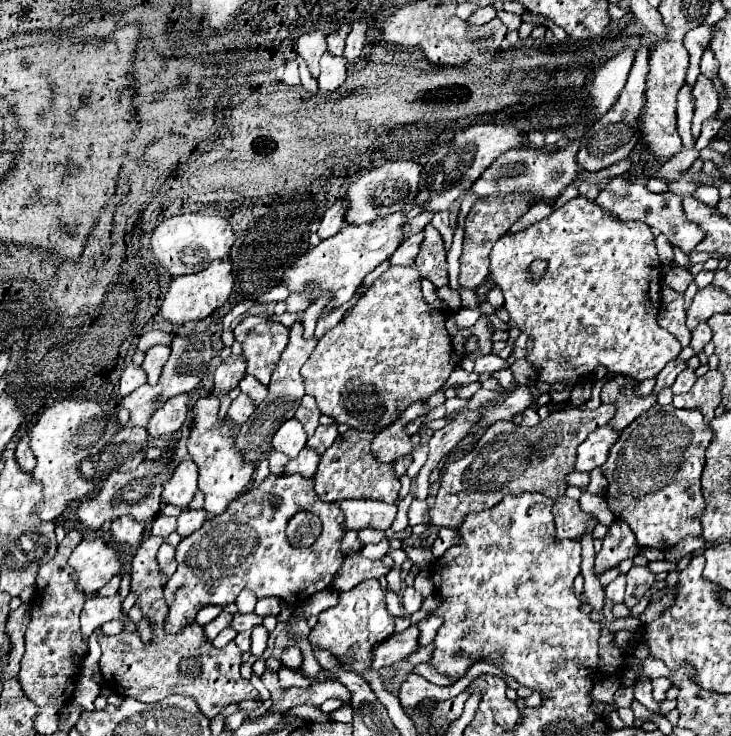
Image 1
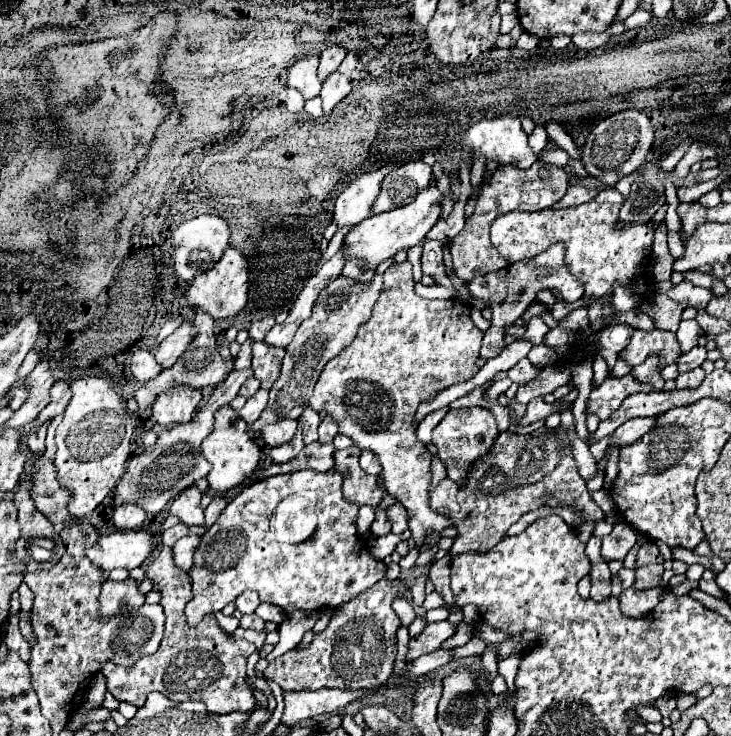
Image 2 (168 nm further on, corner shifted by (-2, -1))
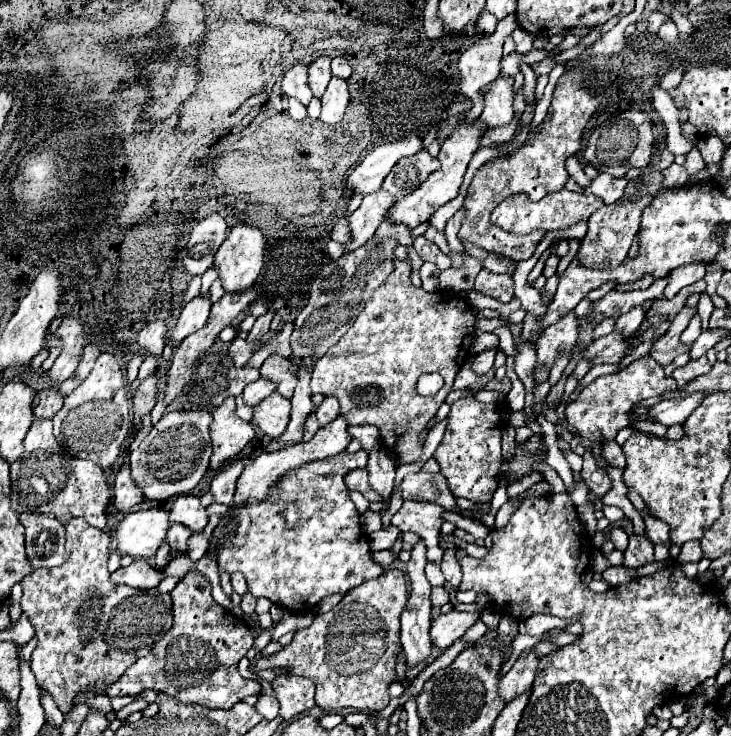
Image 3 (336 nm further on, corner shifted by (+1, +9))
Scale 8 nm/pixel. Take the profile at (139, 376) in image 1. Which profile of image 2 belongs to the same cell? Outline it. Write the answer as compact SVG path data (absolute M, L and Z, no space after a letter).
M137 350L133 354L133 362L131 362L131 372L135 376L137 382L147 382L151 378L155 378L159 372L163 370L161 364L157 364L155 356L151 350Z

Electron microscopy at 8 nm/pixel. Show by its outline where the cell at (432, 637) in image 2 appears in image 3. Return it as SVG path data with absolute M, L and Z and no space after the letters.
M452 610L448 614L440 614L430 628L432 644L438 648L448 648L454 640L458 640L480 616L476 612L458 612Z

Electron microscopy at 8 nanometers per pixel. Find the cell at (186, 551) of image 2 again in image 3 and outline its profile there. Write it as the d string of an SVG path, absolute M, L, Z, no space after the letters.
M216 514L210 516L204 532L192 532L192 536L188 538L188 552L186 552L186 556L188 556L190 560L200 560L200 558L206 554L208 544L210 544L208 538L212 536L212 530L216 528L218 518L220 518L220 516L216 516Z

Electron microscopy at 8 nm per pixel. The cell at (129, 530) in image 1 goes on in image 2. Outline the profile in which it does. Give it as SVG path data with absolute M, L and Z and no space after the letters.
M123 504L123 506L117 506L115 508L115 514L113 514L113 522L119 530L137 530L143 526L147 514L137 508L137 506L131 506L131 504Z

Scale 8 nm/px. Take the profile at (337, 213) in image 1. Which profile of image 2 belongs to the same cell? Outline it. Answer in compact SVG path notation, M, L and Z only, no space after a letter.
M385 164L377 170L365 172L355 178L335 200L335 214L333 220L343 226L355 226L363 222L371 214L371 206L379 194L383 178L395 168L397 164Z

